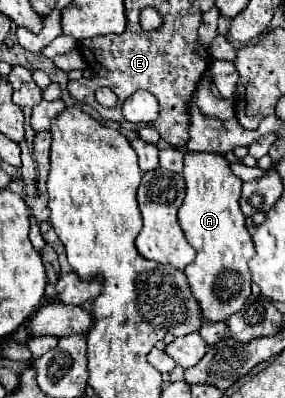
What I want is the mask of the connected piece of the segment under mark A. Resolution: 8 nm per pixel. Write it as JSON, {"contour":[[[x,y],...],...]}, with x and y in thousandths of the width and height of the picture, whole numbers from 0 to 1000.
{"contour":[[[646,382],[639,447],[653,457],[653,492],[625,528],[625,558],[660,613],[688,628],[688,648],[646,688],[702,759],[716,804],[800,804],[877,744],[870,653],[891,643],[891,613],[842,528],[856,457],[814,432],[793,392],[765,382]]]}

